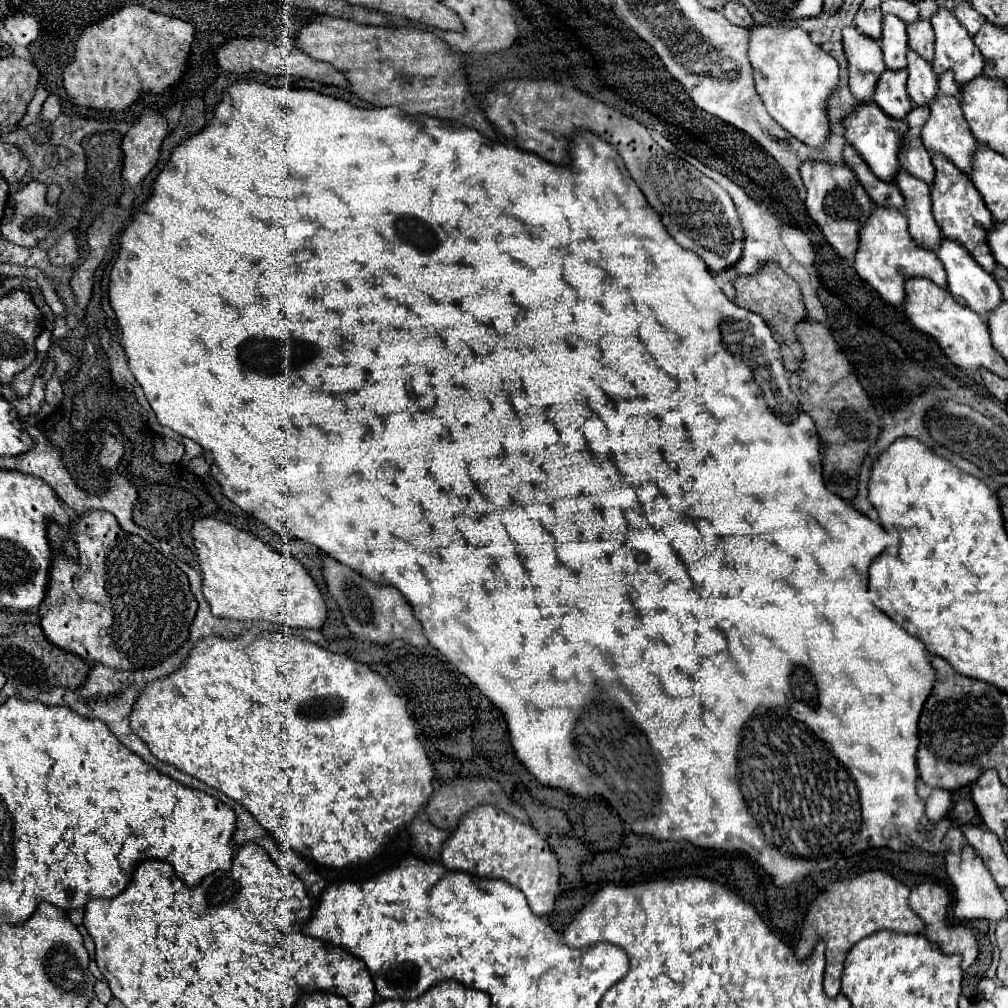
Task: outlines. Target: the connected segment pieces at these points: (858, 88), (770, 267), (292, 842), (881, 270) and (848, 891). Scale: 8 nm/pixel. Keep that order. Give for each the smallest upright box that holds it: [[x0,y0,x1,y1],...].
[[842,28,886,102],[734,262,806,372],[130,628,434,868],[854,206,946,306],[796,870,924,998]]

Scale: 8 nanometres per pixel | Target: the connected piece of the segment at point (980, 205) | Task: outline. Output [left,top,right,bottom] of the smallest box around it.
[932,154,996,272]

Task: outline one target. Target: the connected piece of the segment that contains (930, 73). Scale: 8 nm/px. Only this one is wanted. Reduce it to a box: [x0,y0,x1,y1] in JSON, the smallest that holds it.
[906,50,938,104]

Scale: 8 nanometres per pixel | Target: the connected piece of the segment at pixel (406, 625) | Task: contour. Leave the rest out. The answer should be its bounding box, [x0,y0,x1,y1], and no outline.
[324,558,428,646]

